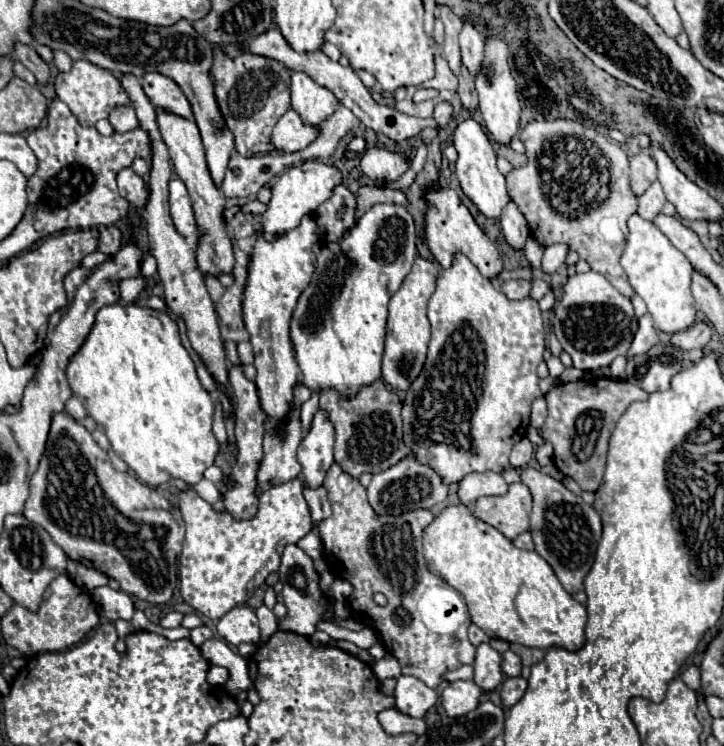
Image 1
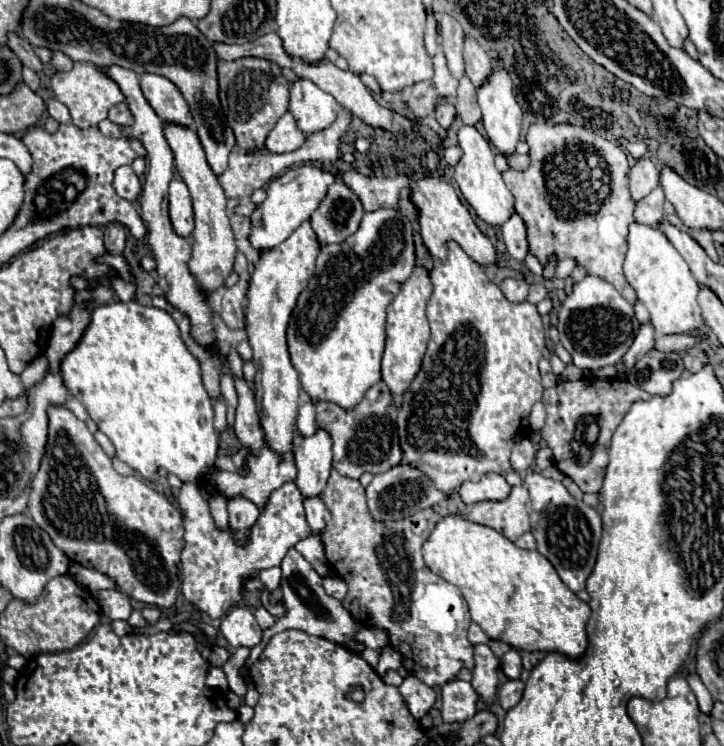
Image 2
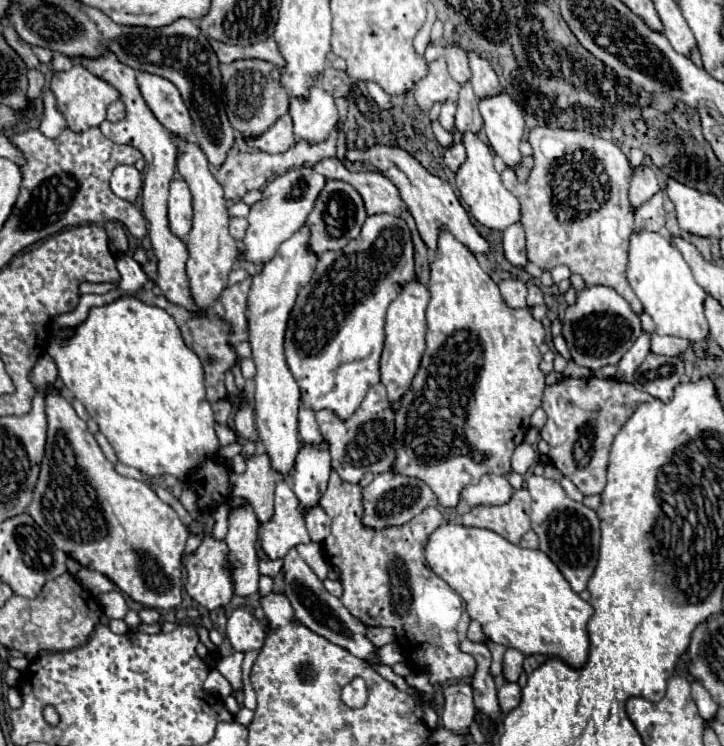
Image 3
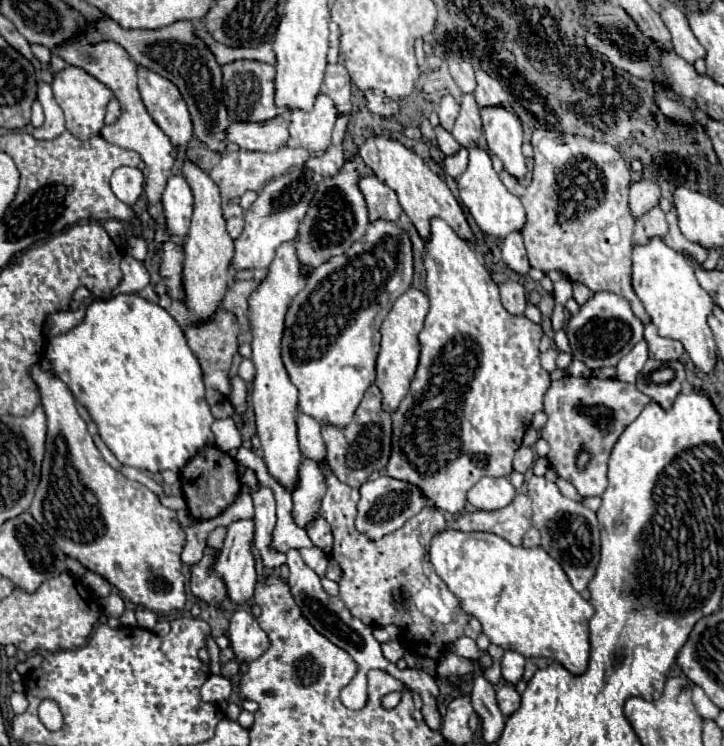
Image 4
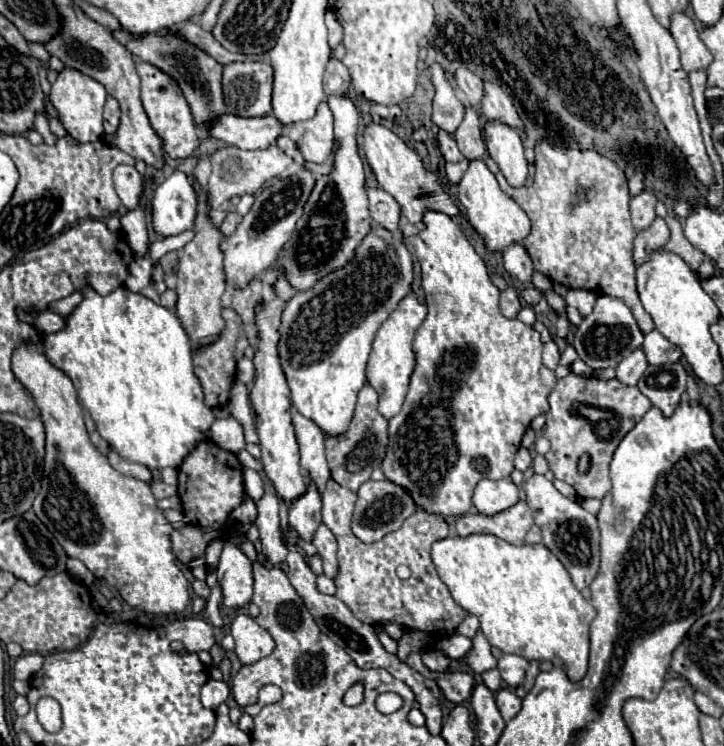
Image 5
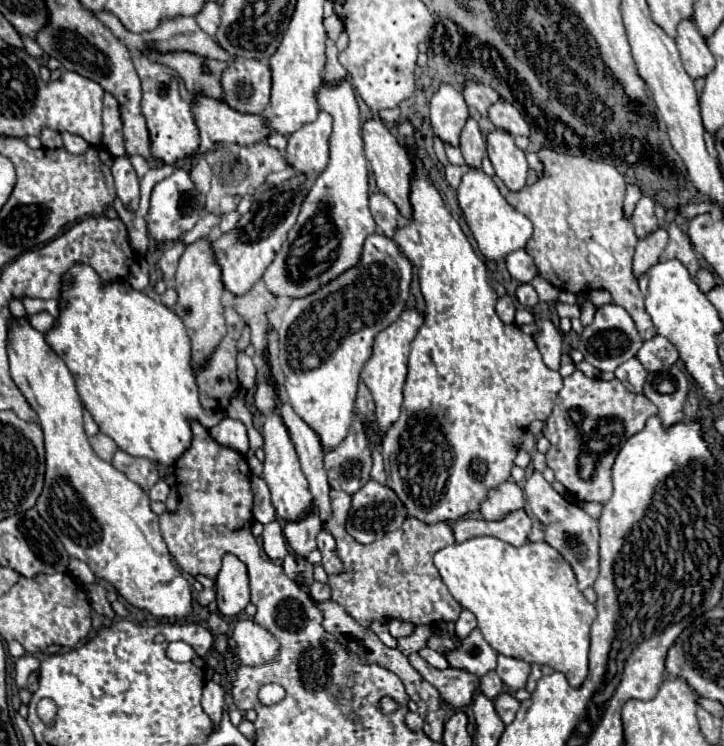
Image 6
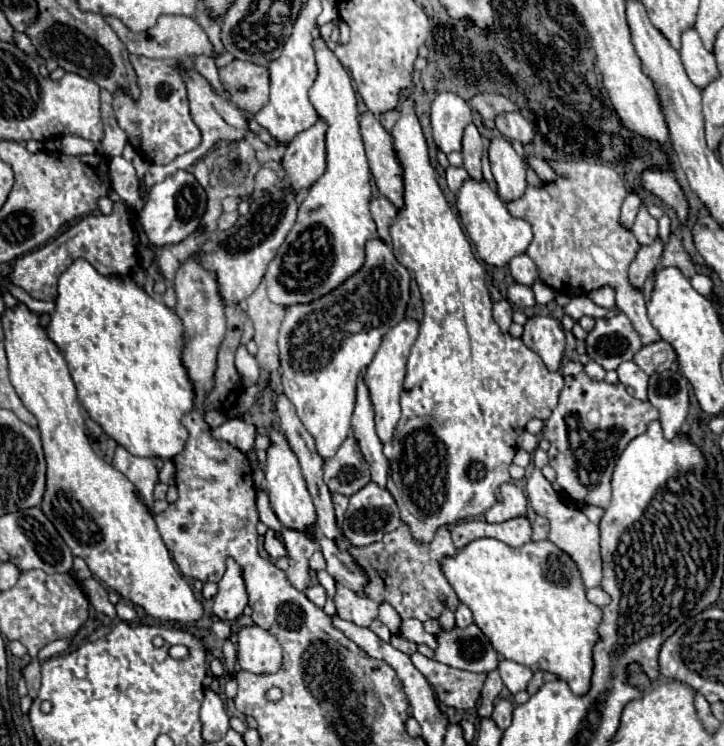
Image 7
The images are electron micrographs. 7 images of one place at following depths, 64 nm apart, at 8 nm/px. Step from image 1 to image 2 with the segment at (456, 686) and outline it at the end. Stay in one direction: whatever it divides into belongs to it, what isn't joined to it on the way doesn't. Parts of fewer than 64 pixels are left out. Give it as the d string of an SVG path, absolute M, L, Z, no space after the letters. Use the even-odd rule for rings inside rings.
M450 680L442 686L442 718L444 722L468 720L478 708L478 692L470 682Z

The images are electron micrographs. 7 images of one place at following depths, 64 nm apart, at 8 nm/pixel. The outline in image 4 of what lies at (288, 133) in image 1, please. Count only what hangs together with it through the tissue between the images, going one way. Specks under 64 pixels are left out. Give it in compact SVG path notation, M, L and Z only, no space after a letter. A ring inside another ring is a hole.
M276 116L266 124L246 124L246 122L232 122L228 130L228 140L236 142L240 148L246 150L260 150L260 152L274 152L290 140L288 136L288 116Z

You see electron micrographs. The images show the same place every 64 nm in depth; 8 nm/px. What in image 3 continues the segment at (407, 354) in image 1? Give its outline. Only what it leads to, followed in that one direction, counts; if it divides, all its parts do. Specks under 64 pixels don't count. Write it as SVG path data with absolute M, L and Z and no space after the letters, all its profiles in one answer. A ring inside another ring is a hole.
M412 280L408 282L402 292L398 294L398 298L388 306L388 314L386 314L386 342L384 342L384 352L382 352L382 360L380 360L380 376L382 376L382 384L388 388L388 398L390 400L398 400L412 384L412 378L420 366L420 358L424 354L424 336L426 336L426 306L428 306L428 288L418 282Z

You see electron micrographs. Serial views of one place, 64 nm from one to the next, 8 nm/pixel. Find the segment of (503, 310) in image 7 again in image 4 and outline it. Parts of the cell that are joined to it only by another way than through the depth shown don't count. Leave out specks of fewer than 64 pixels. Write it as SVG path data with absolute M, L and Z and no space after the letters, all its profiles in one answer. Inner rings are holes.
M504 282L500 284L500 296L502 304L510 314L522 314L526 308L526 290L518 282Z

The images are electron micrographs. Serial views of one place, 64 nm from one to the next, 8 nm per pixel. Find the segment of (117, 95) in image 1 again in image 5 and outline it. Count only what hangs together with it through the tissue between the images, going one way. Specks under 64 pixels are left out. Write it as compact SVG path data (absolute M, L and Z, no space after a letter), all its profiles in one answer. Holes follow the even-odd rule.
M64 68L52 84L52 92L50 92L50 100L60 114L62 126L78 142L94 142L104 136L102 110L104 110L106 96L108 96L106 88L100 82L92 80L90 76L84 76L82 72L74 70L74 68Z

